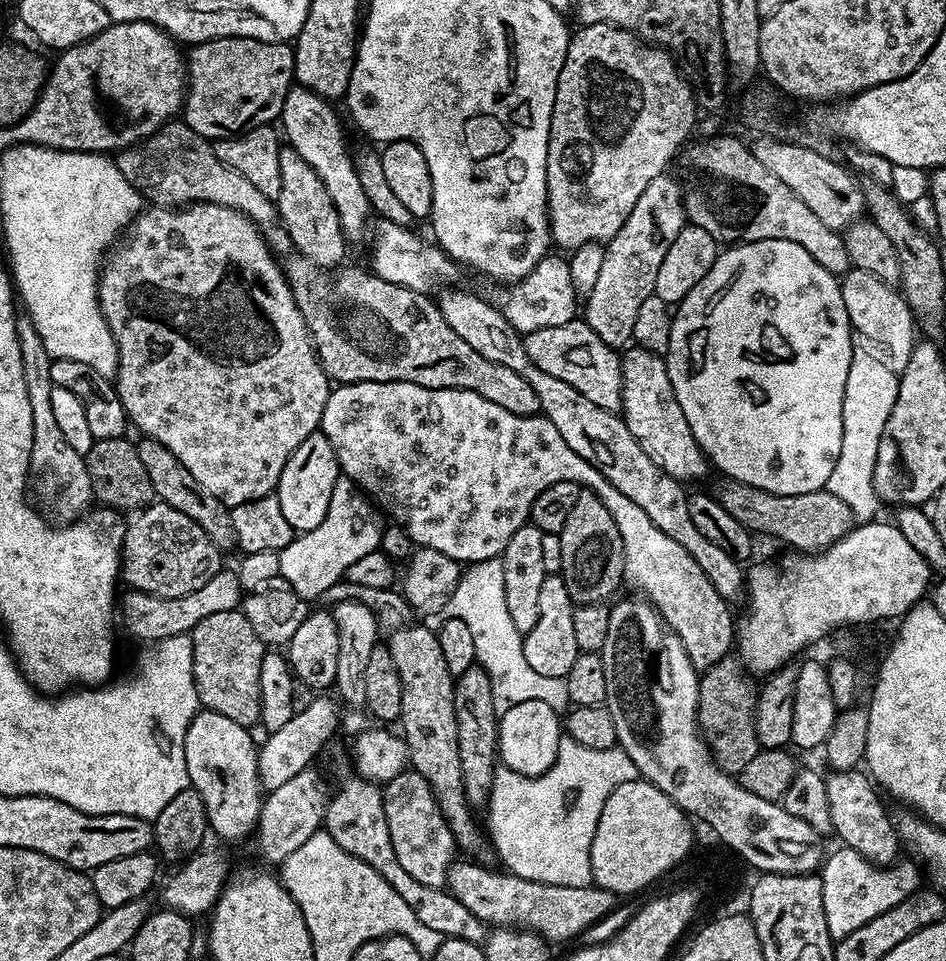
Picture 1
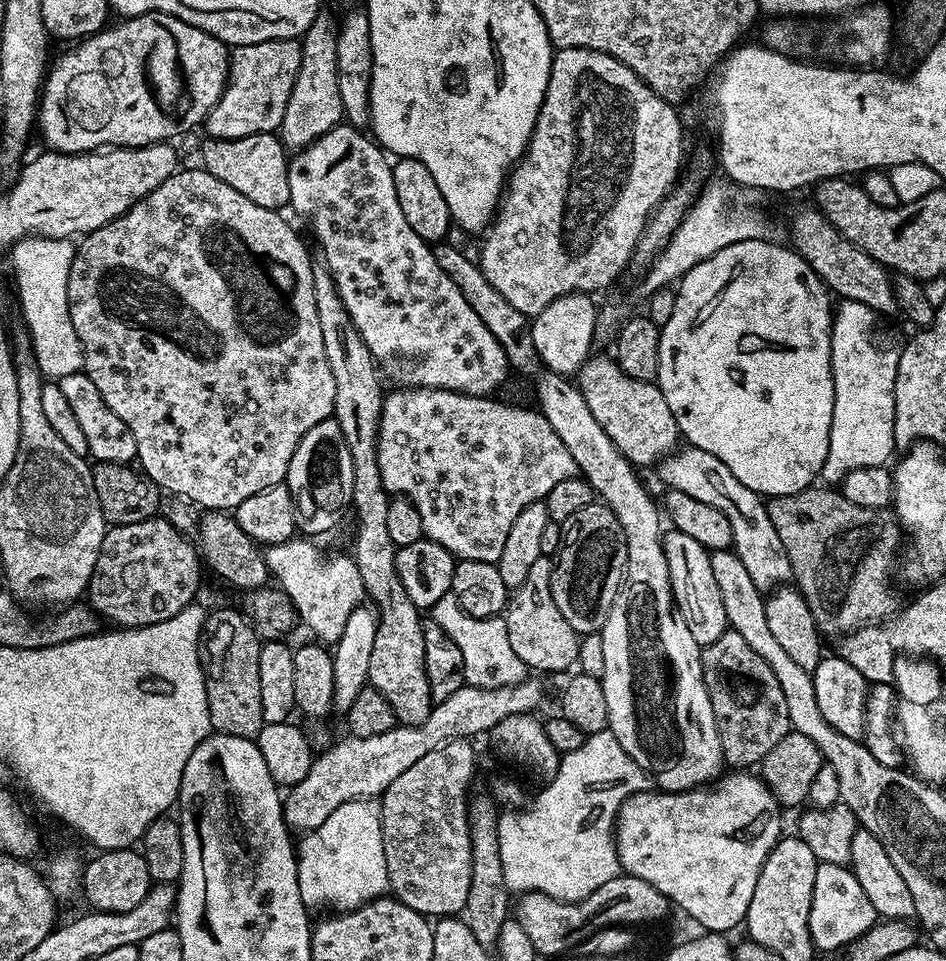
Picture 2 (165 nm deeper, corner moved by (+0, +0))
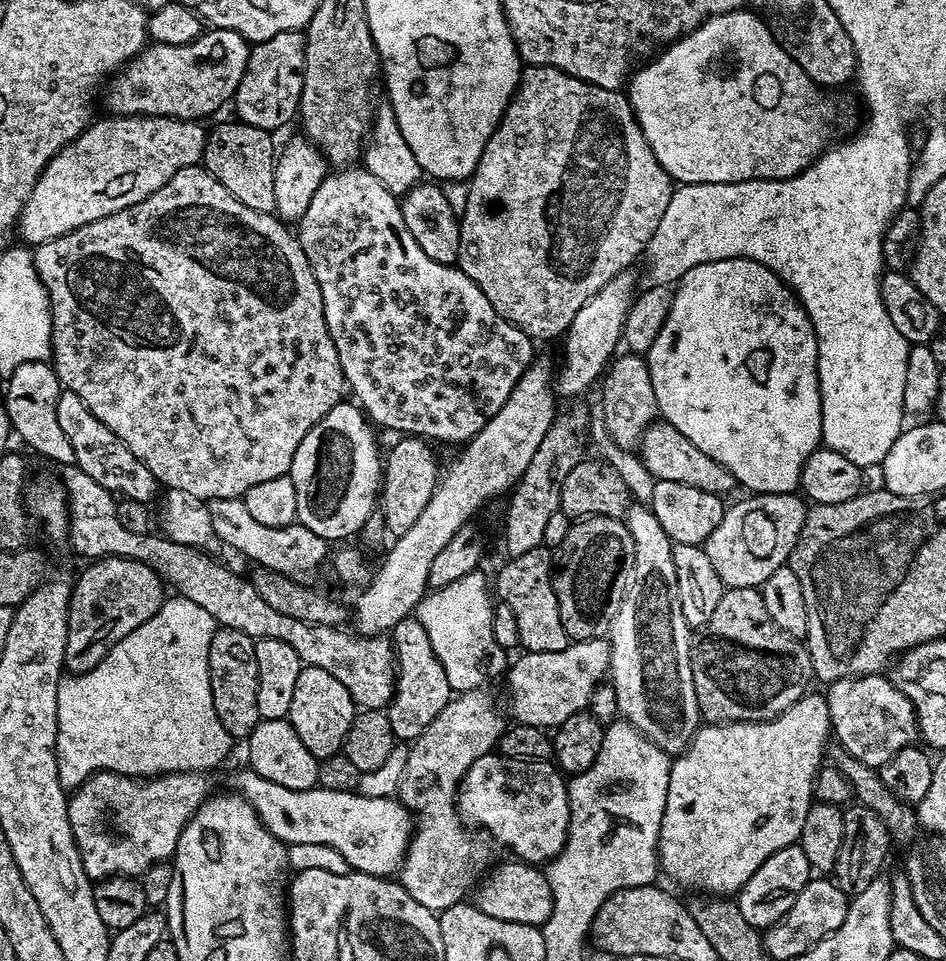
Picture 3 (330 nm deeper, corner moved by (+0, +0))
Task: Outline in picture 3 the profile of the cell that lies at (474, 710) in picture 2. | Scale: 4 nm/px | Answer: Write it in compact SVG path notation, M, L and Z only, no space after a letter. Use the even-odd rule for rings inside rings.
M607 639L569 642L566 650L553 652L525 651L524 656L509 667L508 704L512 707L512 720L517 724L534 726L545 730L560 727L570 714L583 712L590 702L590 694L600 684L605 683L609 675L610 654L612 649Z

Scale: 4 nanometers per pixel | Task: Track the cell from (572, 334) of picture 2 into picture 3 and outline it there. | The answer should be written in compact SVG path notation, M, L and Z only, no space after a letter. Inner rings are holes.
M537 359L529 368L527 368L510 398L506 398L506 406L478 430L478 434L473 436L459 449L460 457L453 462L449 468L440 477L440 483L437 484L430 502L426 502L425 508L422 509L422 515L414 521L414 526L406 530L406 534L395 537L391 541L390 547L383 553L384 561L380 564L380 569L375 569L368 583L359 589L360 597L354 604L354 624L356 620L355 631L361 636L384 636L391 633L392 627L402 618L415 613L418 602L429 591L428 575L430 574L430 565L434 562L434 557L469 523L468 520L487 500L492 500L502 492L507 493L524 475L526 466L530 466L530 458L534 458L534 450L542 446L542 438L546 438L546 430L550 430L552 421L558 415L556 403L558 397L553 388L554 368L548 365L546 361Z

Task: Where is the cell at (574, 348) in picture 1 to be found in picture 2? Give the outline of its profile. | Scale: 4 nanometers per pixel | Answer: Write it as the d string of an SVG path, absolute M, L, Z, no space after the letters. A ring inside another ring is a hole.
M589 355L578 373L578 387L580 393L586 398L586 406L590 406L590 414L594 414L598 426L602 426L602 430L606 430L606 434L610 434L610 442L614 442L614 446L618 446L620 453L633 466L659 465L665 456L671 456L673 452L677 451L676 440L681 439L680 427L676 424L674 414L670 414L670 406L666 406L666 398L662 398L662 390L651 380L639 380L627 376L611 355L596 355Z

